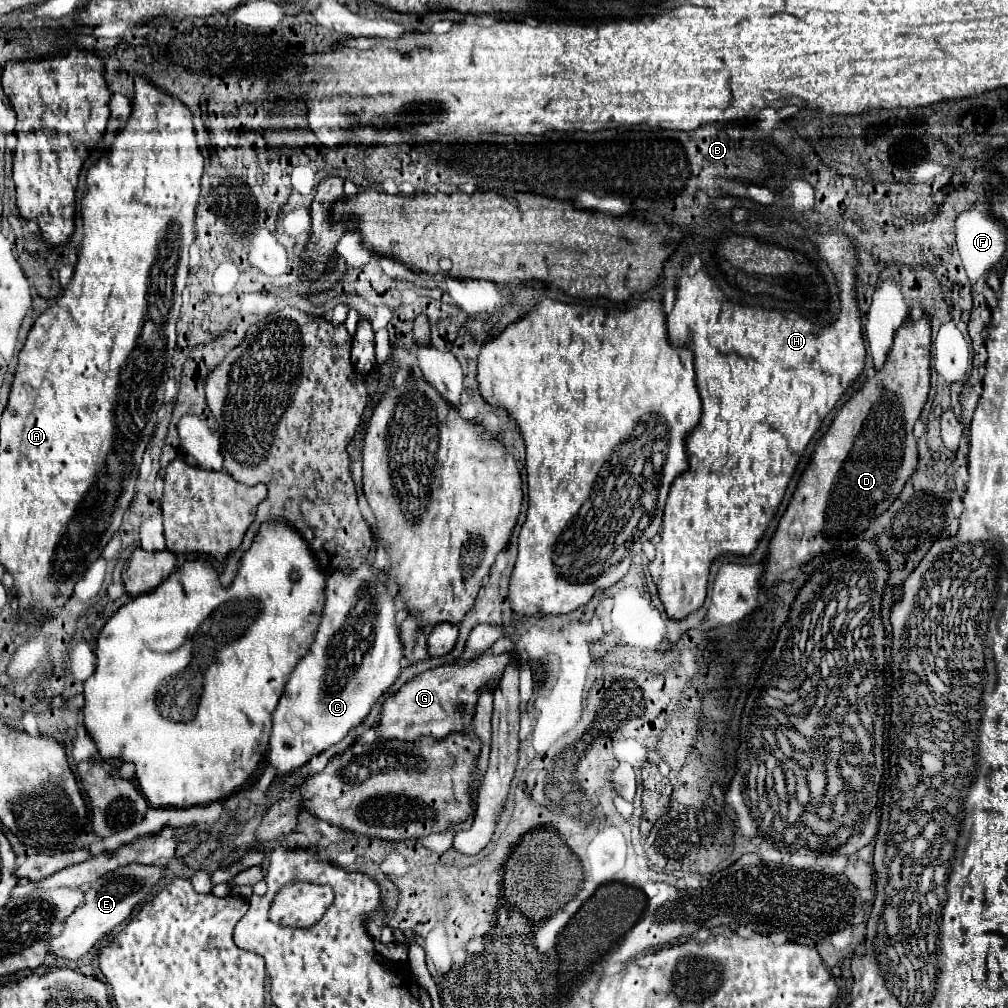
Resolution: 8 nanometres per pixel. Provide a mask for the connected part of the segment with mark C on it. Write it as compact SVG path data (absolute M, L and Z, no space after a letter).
M368 561L358 571L326 577L326 601L316 639L292 671L286 693L272 713L274 725L266 761L276 769L276 779L282 781L294 769L344 739L396 681L404 655L394 621L394 599L384 585L386 573L372 573Z

